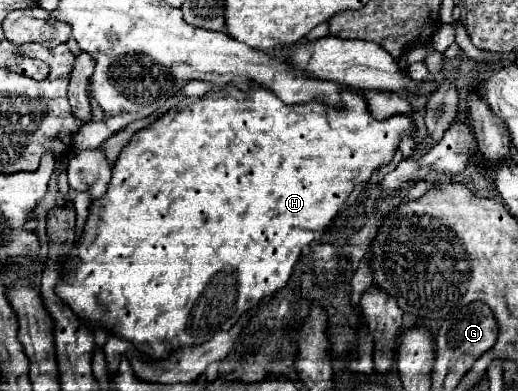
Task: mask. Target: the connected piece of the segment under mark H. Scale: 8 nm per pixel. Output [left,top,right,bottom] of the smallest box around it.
[55,83,416,359]

